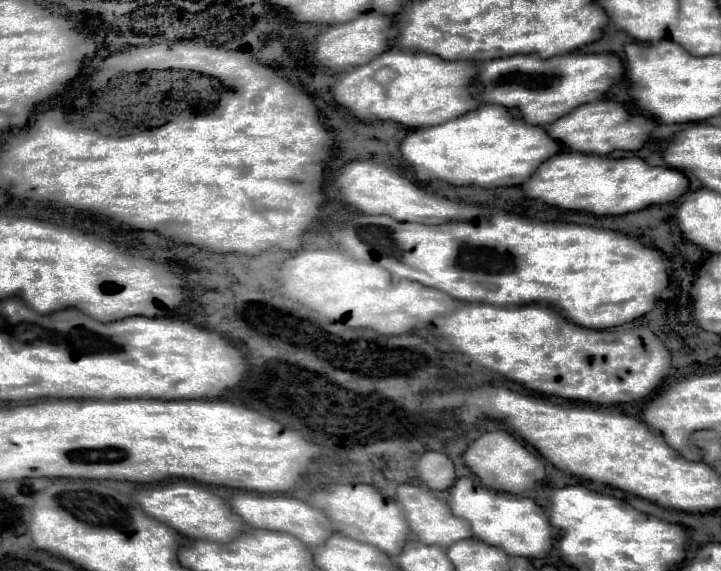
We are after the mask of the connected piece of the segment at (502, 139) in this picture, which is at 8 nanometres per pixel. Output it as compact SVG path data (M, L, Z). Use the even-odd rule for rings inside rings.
M479 105L443 125L411 131L399 149L403 159L413 165L419 183L445 181L455 187L511 187L527 181L547 157L561 151L561 145L543 127L523 123L501 105Z

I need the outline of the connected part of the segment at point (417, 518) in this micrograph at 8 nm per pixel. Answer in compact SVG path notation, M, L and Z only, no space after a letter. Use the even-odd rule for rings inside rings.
M411 483L397 485L397 489L395 489L395 499L399 501L399 505L403 507L403 511L405 511L405 515L407 515L411 533L413 533L421 543L447 547L447 545L453 545L453 543L459 541L459 539L473 537L471 527L467 525L467 521L455 517L455 515L451 513L451 509L447 509L447 503L445 503L445 501L437 499L429 489L421 487L421 485L411 485Z

